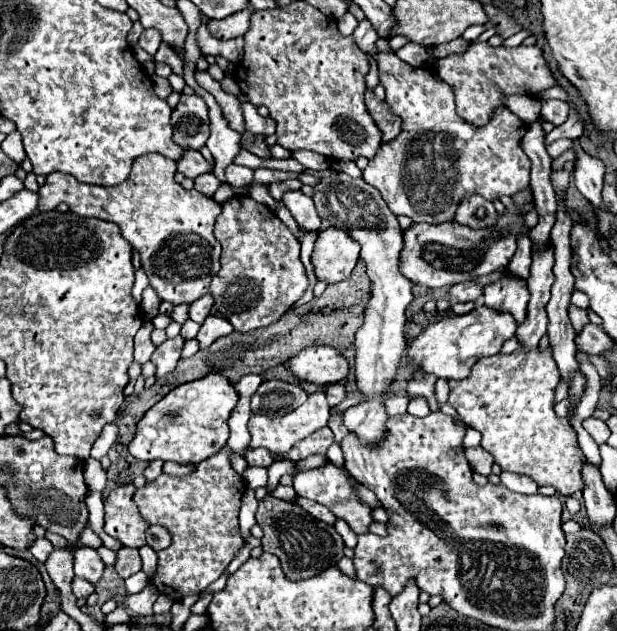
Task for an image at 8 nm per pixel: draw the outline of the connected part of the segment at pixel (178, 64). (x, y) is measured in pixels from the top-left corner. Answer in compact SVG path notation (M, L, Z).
M161 44L161 48L159 48L159 50L157 50L157 54L155 54L155 60L169 64L169 66L173 68L173 72L175 72L175 74L183 76L183 62L181 62L181 58L177 56L177 52L175 52L171 46Z

